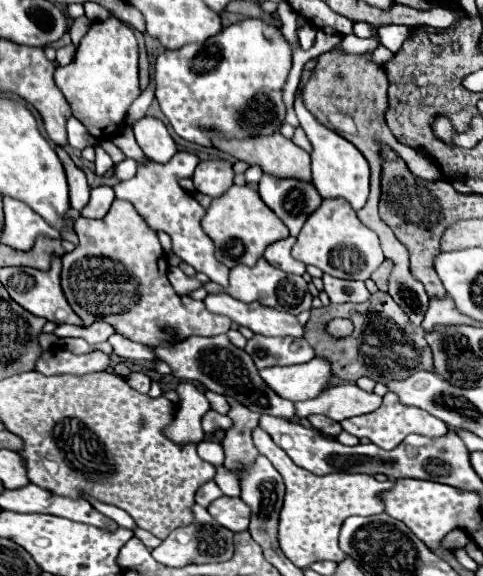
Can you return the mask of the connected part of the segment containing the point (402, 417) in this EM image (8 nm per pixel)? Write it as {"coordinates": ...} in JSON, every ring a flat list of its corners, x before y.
{"coordinates":[[388,392,384,396,384,402,380,408,376,408,370,414,362,414,362,416,354,416,354,418,346,418,342,422,342,428,358,438,368,438,370,442,374,442,376,446,384,450,392,450,408,436,408,434,420,434,426,438,442,438,448,432,448,426,440,420,436,420,434,416,430,416,428,412,422,412,416,406,406,406,398,400,398,396,394,392]]}

